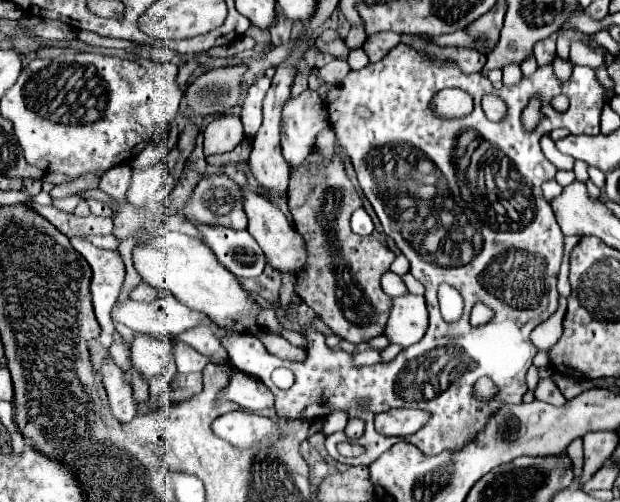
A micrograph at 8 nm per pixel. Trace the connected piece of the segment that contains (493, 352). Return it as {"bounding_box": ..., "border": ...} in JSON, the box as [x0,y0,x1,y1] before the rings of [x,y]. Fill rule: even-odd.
{"bounding_box":[222,45,604,467],"border":[[[408,45],[394,47],[378,63],[368,63],[360,71],[350,71],[342,83],[342,93],[340,93],[338,101],[334,103],[336,107],[334,107],[332,123],[334,123],[334,129],[336,129],[336,135],[338,135],[342,147],[346,149],[348,157],[354,163],[354,169],[356,169],[364,195],[368,197],[368,201],[372,203],[376,213],[384,213],[388,217],[388,235],[396,241],[398,249],[408,257],[410,273],[426,289],[424,297],[426,297],[426,305],[428,305],[428,313],[430,313],[428,331],[416,345],[402,349],[392,363],[388,363],[388,365],[378,363],[378,365],[370,365],[370,367],[354,367],[350,353],[328,349],[324,343],[324,335],[318,333],[310,325],[304,331],[306,339],[310,341],[308,359],[304,363],[284,361],[284,359],[268,353],[258,337],[234,333],[234,335],[224,337],[224,341],[222,341],[222,345],[228,351],[228,359],[230,359],[232,367],[260,379],[268,389],[272,389],[274,399],[276,399],[276,411],[278,411],[278,417],[282,417],[282,419],[326,417],[336,409],[348,411],[350,418],[364,419],[366,431],[360,439],[356,439],[356,443],[364,445],[366,453],[360,455],[358,459],[346,459],[338,453],[336,445],[348,441],[348,437],[342,431],[338,433],[336,441],[334,439],[326,441],[328,455],[332,455],[336,461],[348,463],[348,465],[368,467],[398,441],[416,445],[424,455],[438,455],[444,449],[458,451],[462,445],[472,443],[478,437],[478,433],[488,425],[490,417],[498,411],[500,405],[522,403],[522,395],[528,391],[524,377],[526,377],[528,367],[532,365],[534,355],[538,353],[538,349],[532,345],[532,341],[524,339],[522,327],[528,321],[544,321],[558,307],[556,277],[558,277],[558,269],[560,269],[562,253],[564,253],[564,235],[556,223],[550,203],[544,199],[542,189],[540,189],[542,181],[554,179],[554,173],[556,173],[556,167],[544,157],[544,153],[540,149],[540,137],[556,127],[566,127],[574,135],[599,134],[602,93],[604,93],[604,87],[594,77],[594,69],[590,69],[590,67],[574,67],[574,73],[568,83],[560,83],[552,71],[552,67],[540,67],[534,75],[522,77],[522,81],[514,87],[510,87],[510,89],[502,87],[500,91],[496,91],[496,89],[492,91],[492,83],[488,79],[482,79],[482,75],[478,75],[478,73],[464,75],[454,65],[438,67],[438,65],[430,63],[422,53],[410,49]],[[444,87],[458,87],[458,89],[468,91],[474,99],[474,113],[470,113],[464,119],[438,119],[434,113],[430,113],[430,99],[436,95],[436,91],[440,91]],[[488,93],[498,95],[508,105],[506,117],[498,123],[488,121],[480,107],[482,95],[488,95]],[[536,93],[544,101],[542,121],[534,133],[526,133],[522,129],[520,113],[528,105],[530,97]],[[560,93],[568,95],[568,101],[570,101],[570,107],[566,113],[558,113],[550,105],[550,99]],[[356,105],[368,107],[372,111],[372,117],[368,121],[354,117]],[[426,205],[434,205],[436,213],[442,211],[442,215],[454,217],[454,223],[448,225],[444,219],[442,221],[422,221],[422,207],[426,207]],[[440,283],[452,285],[454,289],[460,291],[460,295],[464,299],[464,313],[456,323],[446,323],[440,315],[438,297],[436,297],[436,289],[440,287]],[[476,303],[484,303],[490,309],[494,309],[494,317],[490,323],[478,325],[478,327],[470,325],[470,321],[468,321],[470,309]],[[276,367],[288,367],[294,373],[296,383],[288,391],[280,391],[272,383],[270,375]],[[480,377],[490,377],[496,383],[496,387],[500,389],[500,395],[496,399],[502,397],[502,403],[490,401],[482,407],[472,397],[472,385]],[[360,397],[368,399],[370,403],[366,407],[360,407],[358,405]],[[394,407],[422,409],[422,411],[430,413],[430,419],[414,435],[396,437],[396,439],[392,439],[388,435],[380,435],[374,426],[374,415],[378,415],[382,411],[390,411]]]}

